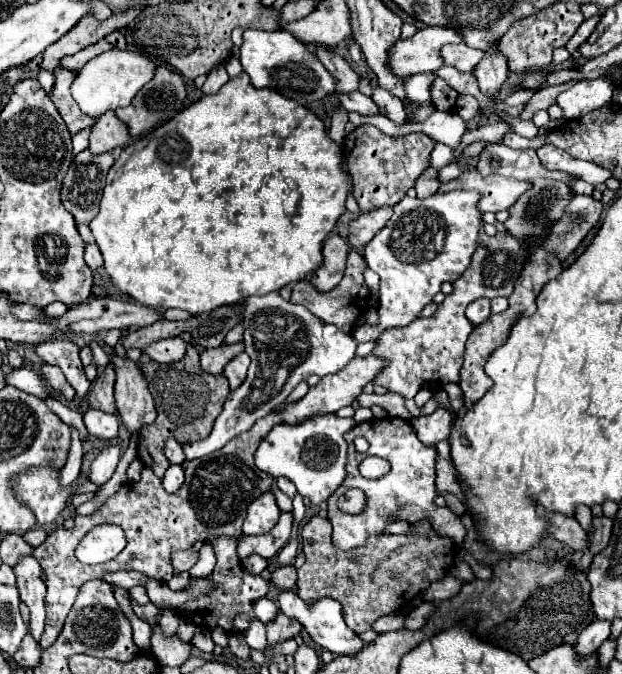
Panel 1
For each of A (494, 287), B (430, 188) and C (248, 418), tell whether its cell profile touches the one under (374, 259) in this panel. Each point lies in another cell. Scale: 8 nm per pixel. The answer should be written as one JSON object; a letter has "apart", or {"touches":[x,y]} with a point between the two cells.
{"A":{"touches":[397,326]},"B":{"touches":[427,196]},"C":{"touches":[354,338]}}

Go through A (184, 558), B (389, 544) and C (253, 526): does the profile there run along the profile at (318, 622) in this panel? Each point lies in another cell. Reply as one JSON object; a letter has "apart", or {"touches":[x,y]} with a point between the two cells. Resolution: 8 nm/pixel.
{"A":"apart","B":{"touches":[333,599]},"C":"apart"}

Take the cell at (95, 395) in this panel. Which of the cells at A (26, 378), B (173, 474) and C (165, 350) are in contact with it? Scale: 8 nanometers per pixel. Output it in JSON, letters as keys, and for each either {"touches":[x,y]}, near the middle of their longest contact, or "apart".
{"A":"apart","B":"apart","C":"apart"}

